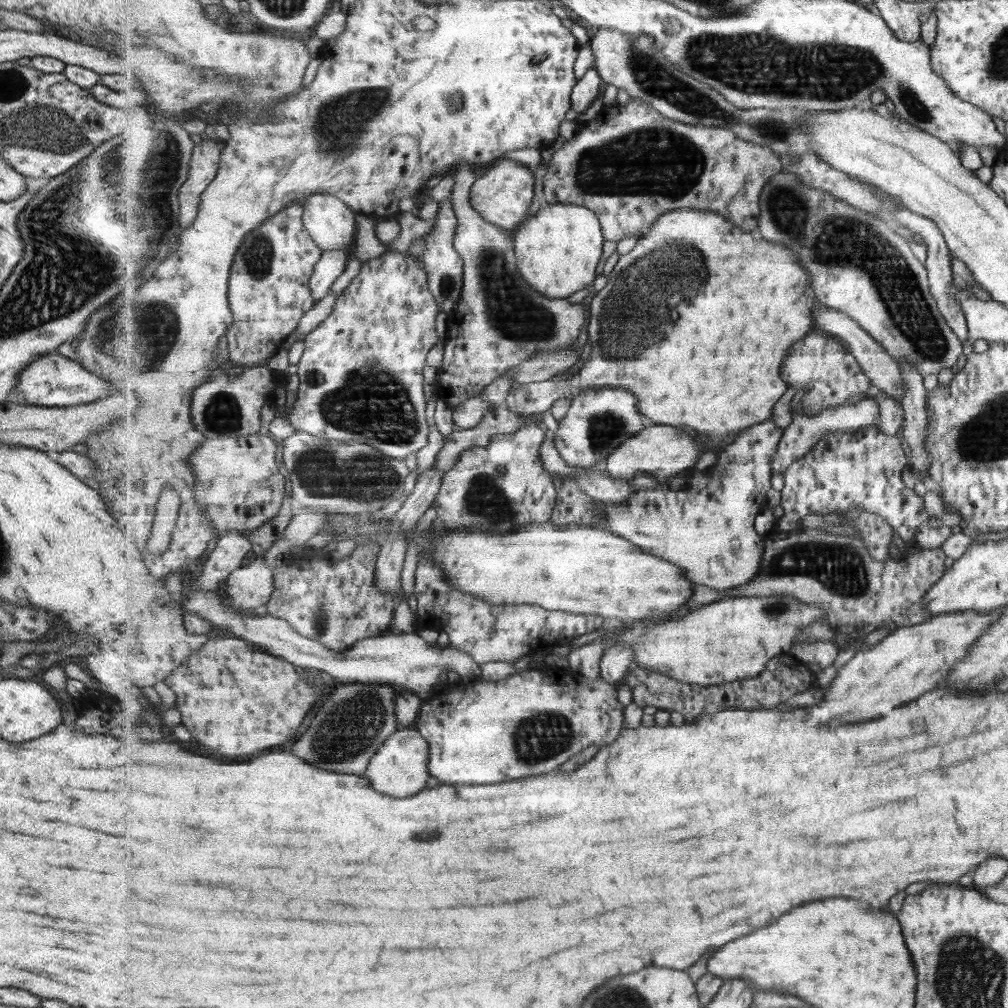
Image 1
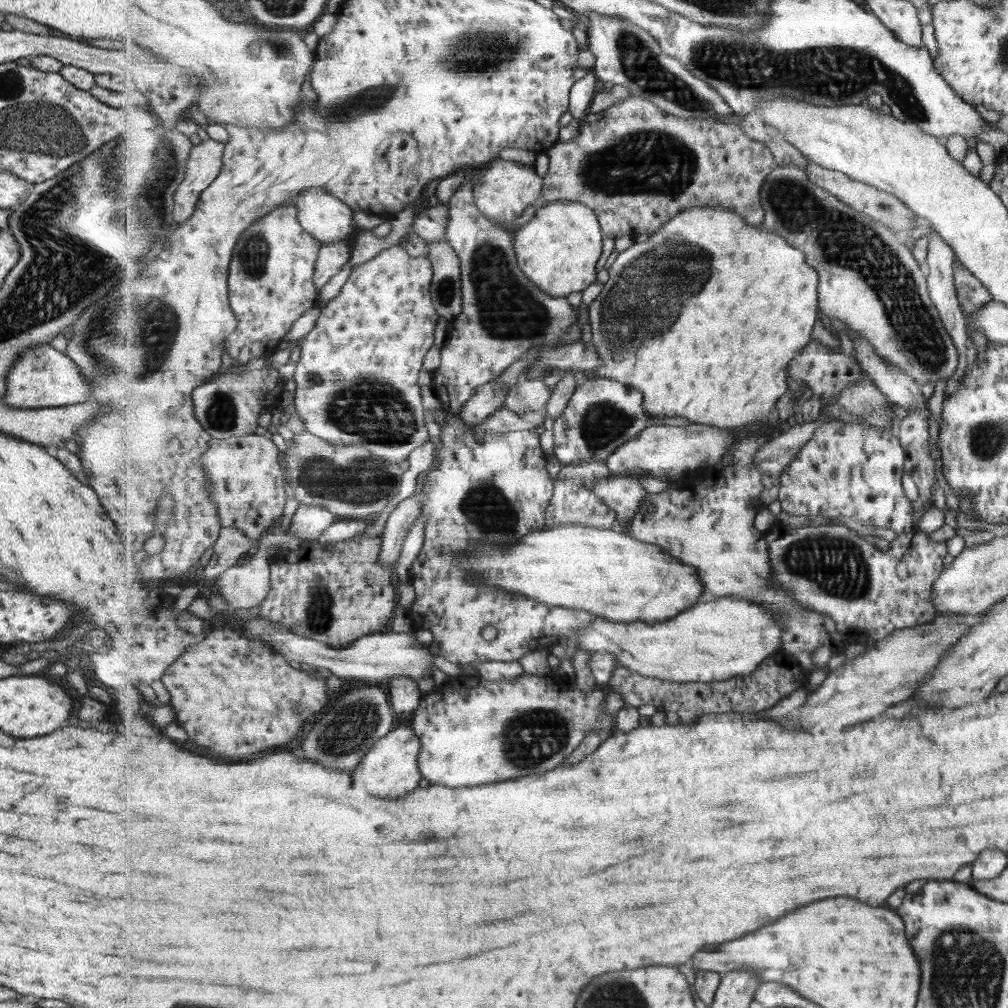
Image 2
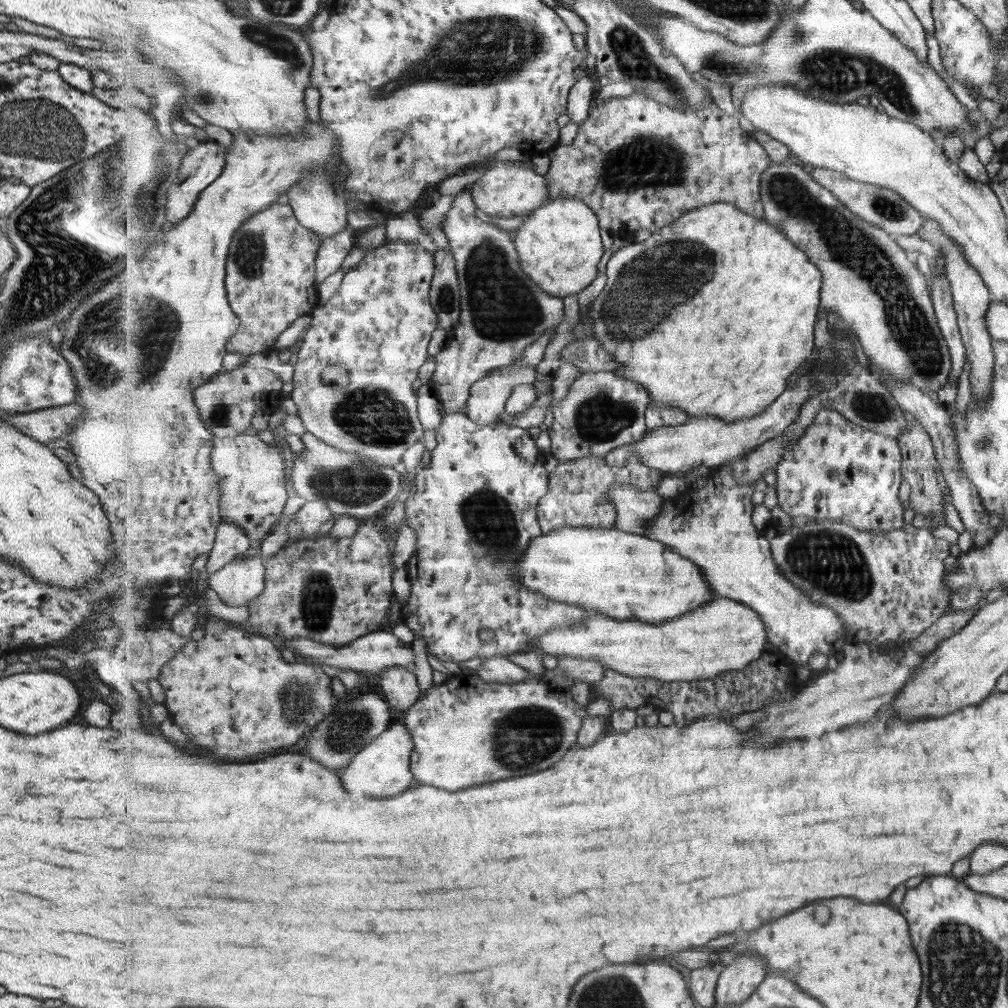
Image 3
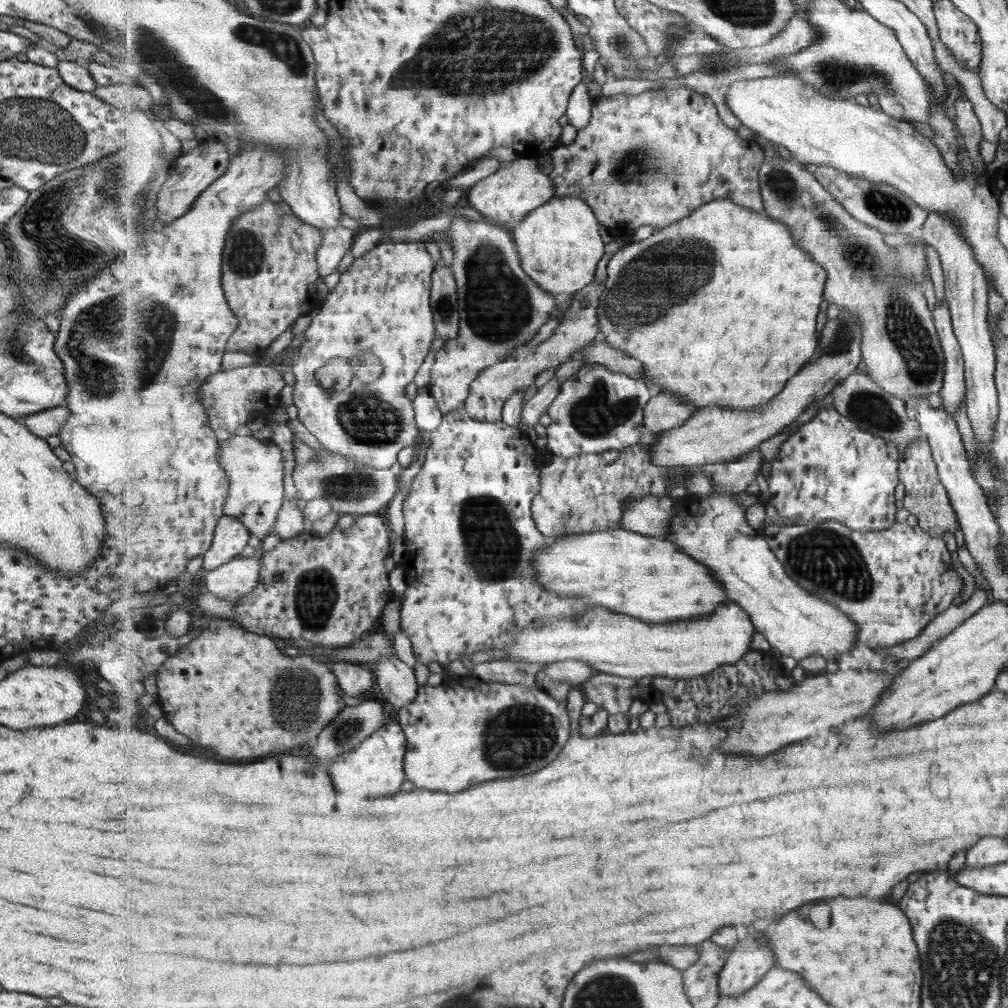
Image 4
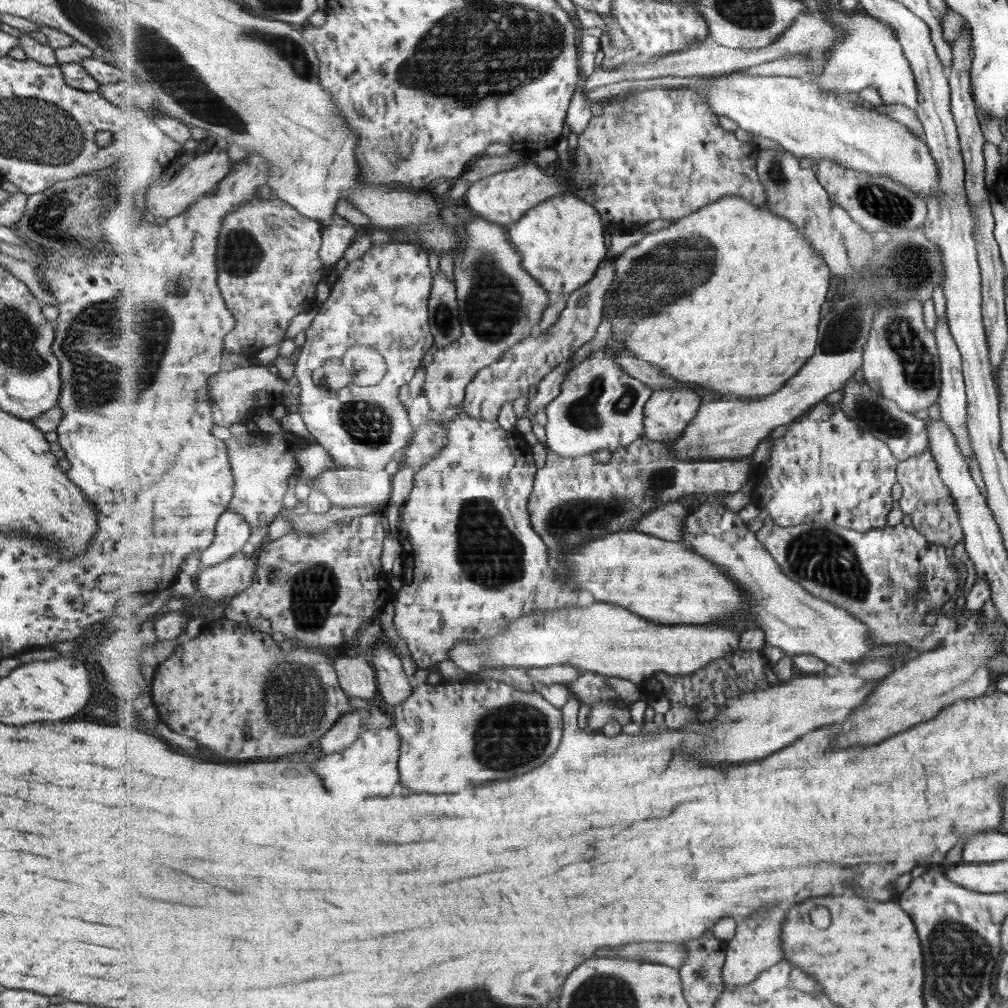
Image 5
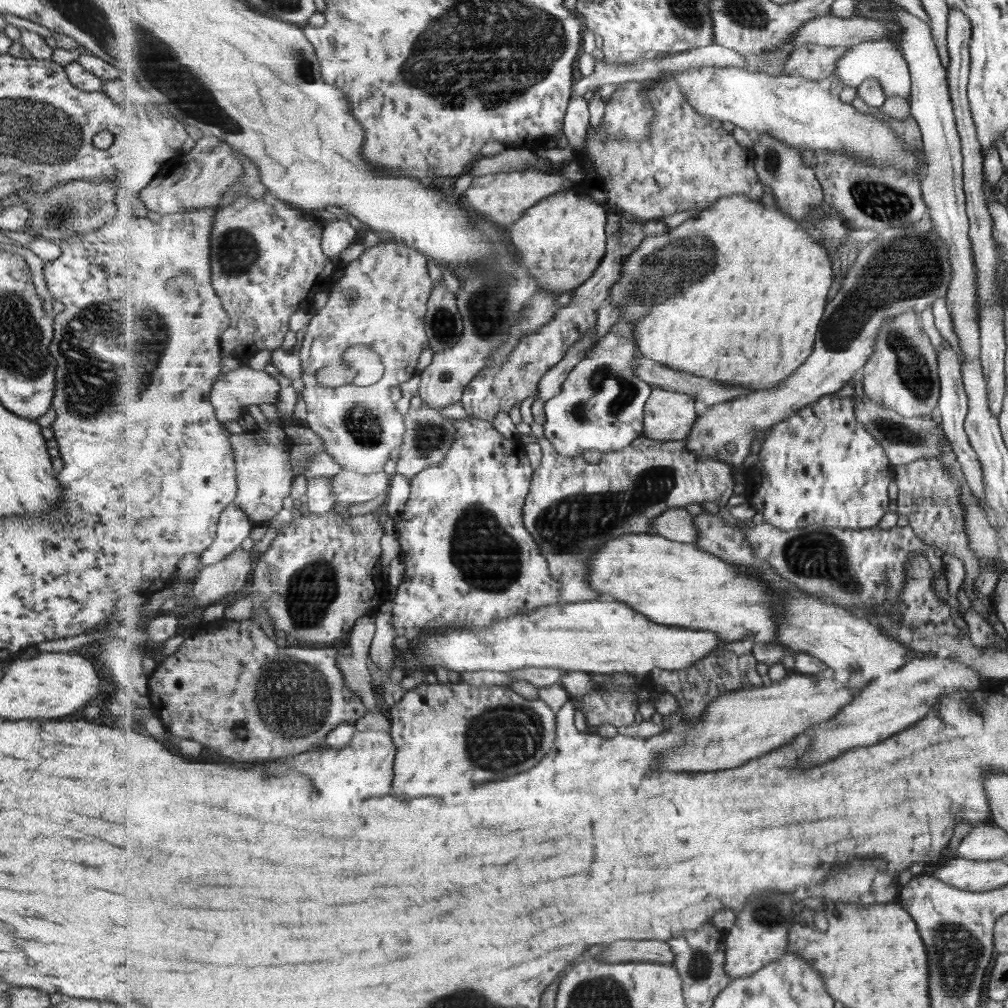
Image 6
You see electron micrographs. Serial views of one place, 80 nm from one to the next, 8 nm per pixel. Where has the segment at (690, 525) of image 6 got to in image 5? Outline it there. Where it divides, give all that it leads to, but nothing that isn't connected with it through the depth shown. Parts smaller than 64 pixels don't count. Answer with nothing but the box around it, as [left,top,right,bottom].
[636,502,688,541]

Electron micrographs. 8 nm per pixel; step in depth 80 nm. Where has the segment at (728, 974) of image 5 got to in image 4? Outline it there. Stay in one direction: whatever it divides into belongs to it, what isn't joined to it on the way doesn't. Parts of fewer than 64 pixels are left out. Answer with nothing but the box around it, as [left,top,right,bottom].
[719,928,777,997]

